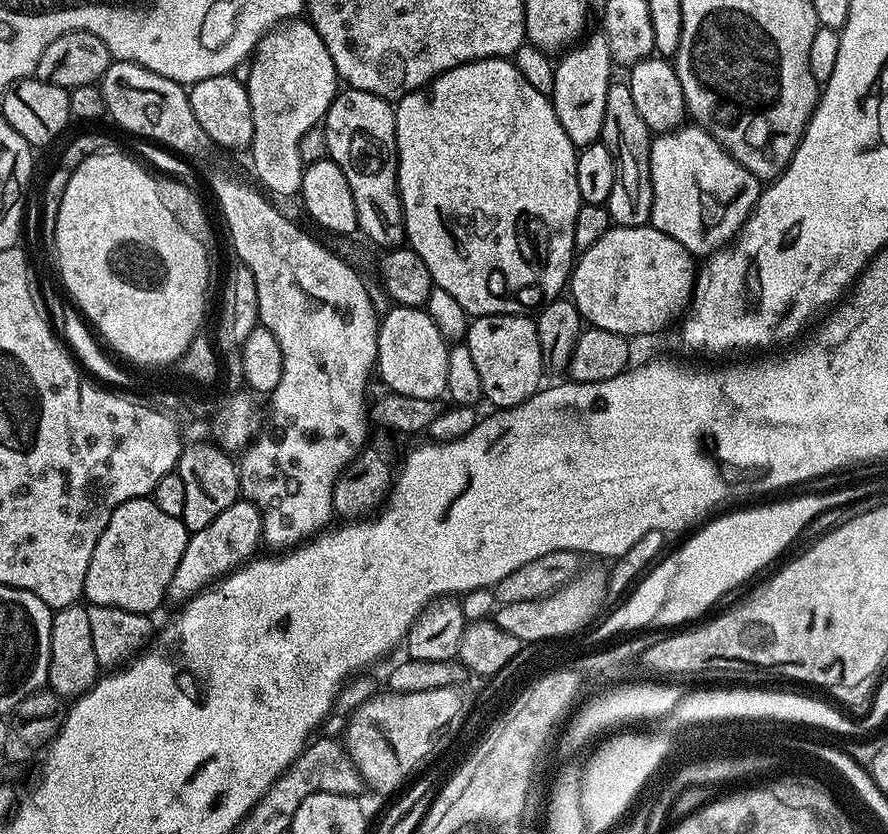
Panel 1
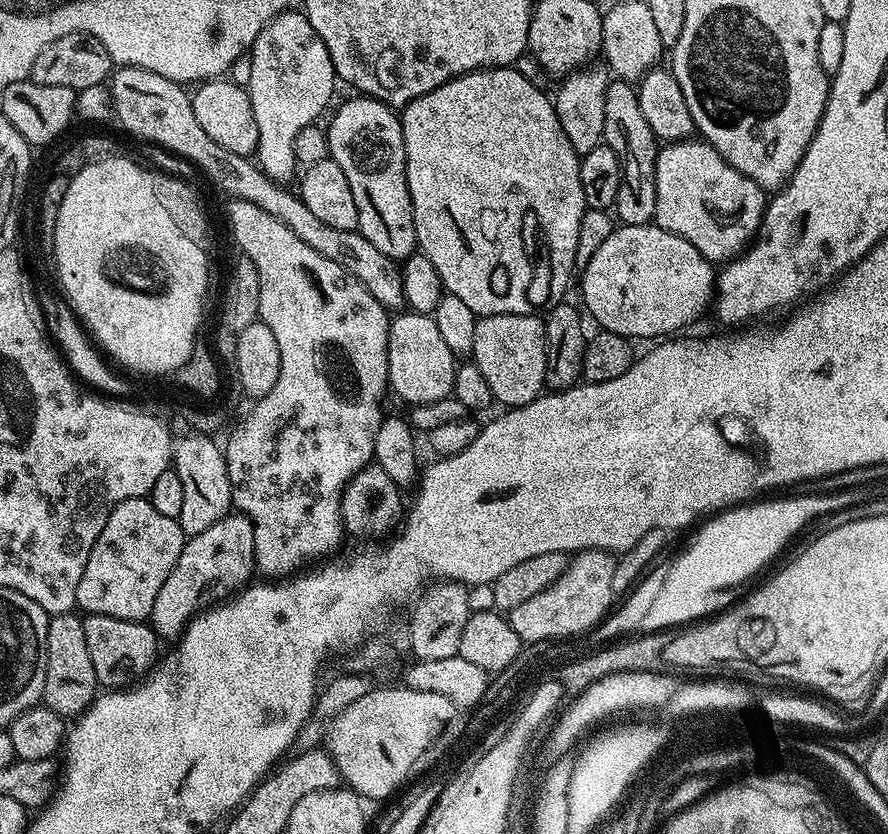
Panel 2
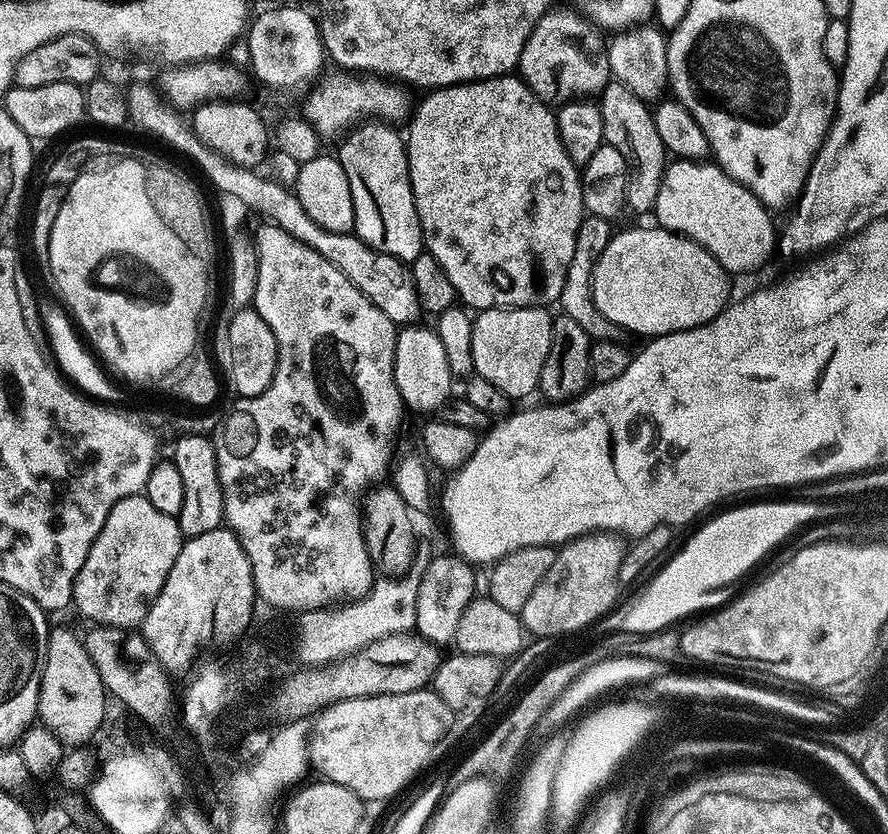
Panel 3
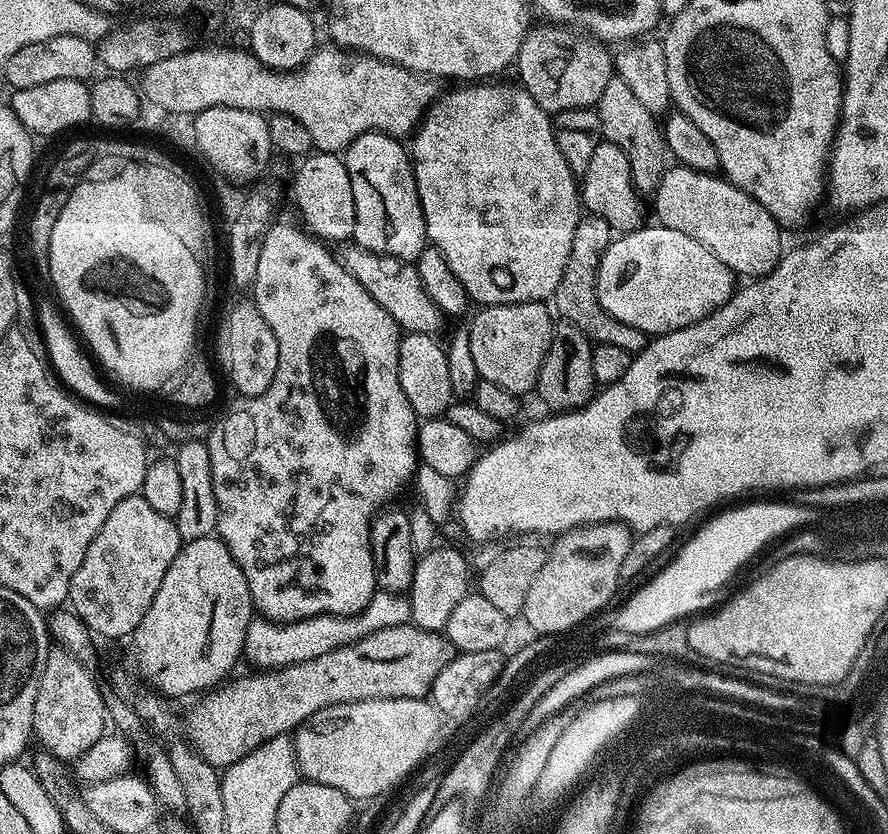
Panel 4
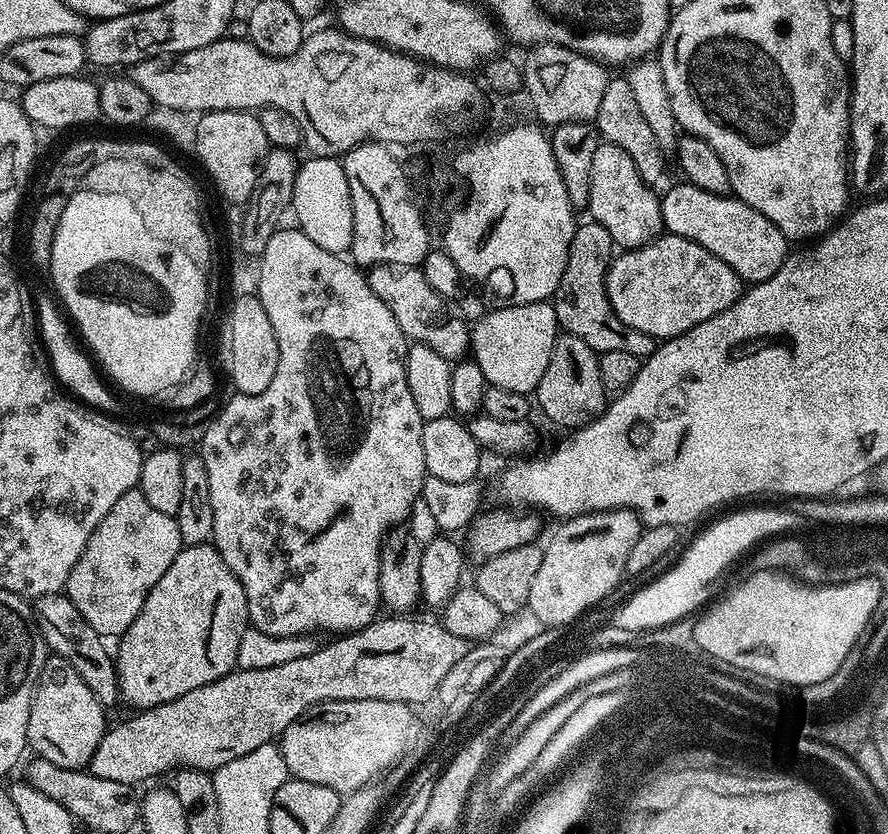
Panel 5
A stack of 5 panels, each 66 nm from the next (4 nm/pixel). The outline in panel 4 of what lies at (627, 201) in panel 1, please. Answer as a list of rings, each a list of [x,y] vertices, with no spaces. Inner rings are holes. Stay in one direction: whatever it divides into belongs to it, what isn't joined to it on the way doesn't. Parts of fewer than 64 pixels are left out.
[[[614,78],[602,90],[602,98],[594,109],[598,117],[598,132],[607,143],[618,146],[628,159],[628,174],[632,178],[633,189],[637,193],[655,193],[660,184],[660,178],[666,171],[666,145],[661,131],[652,126],[653,120],[643,106],[634,98],[626,82]],[[604,135],[604,136],[603,136]]]

